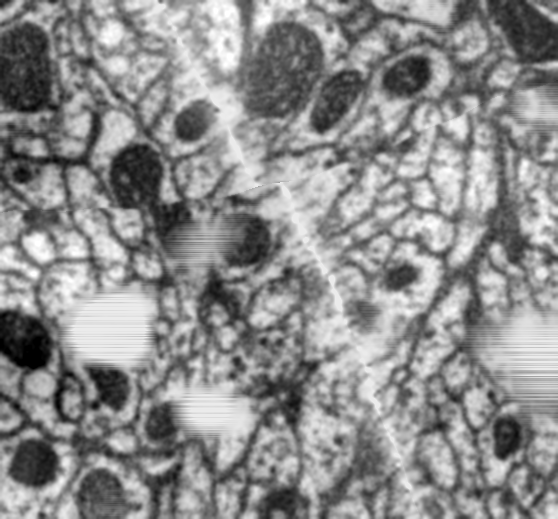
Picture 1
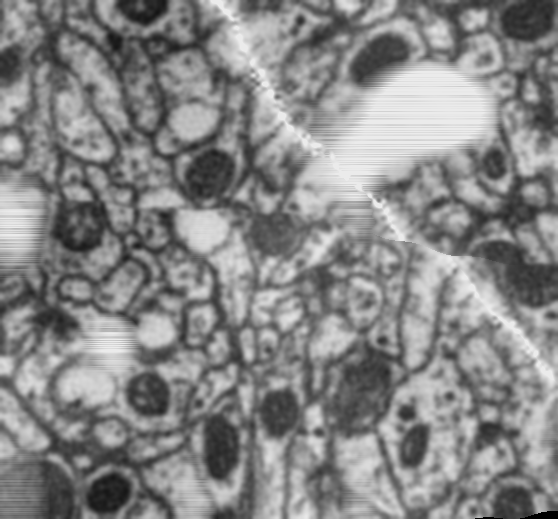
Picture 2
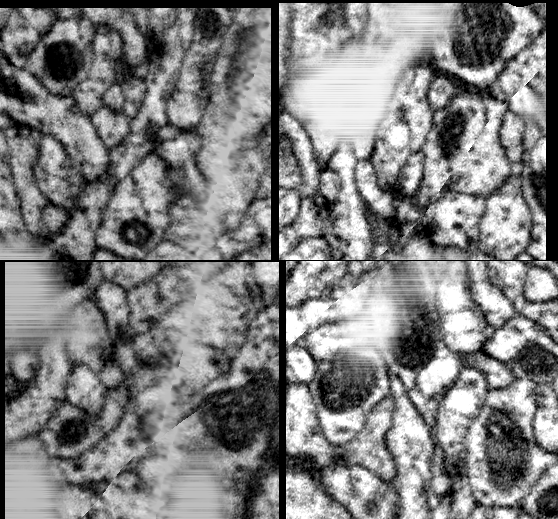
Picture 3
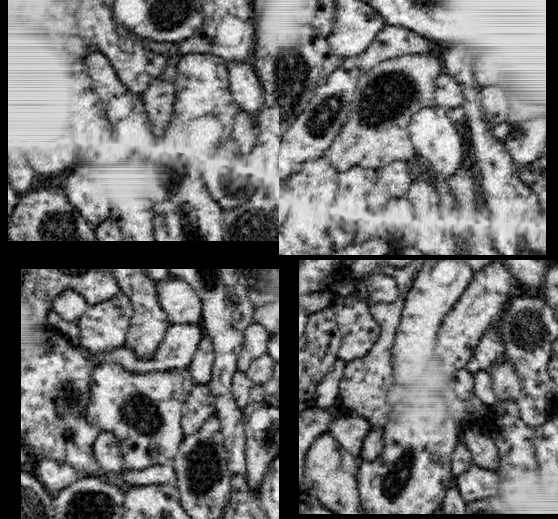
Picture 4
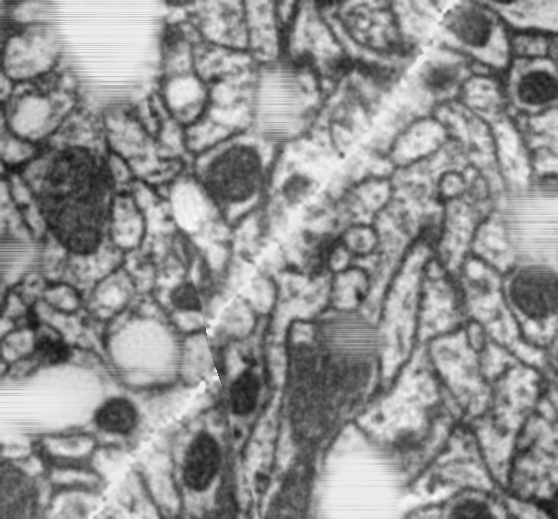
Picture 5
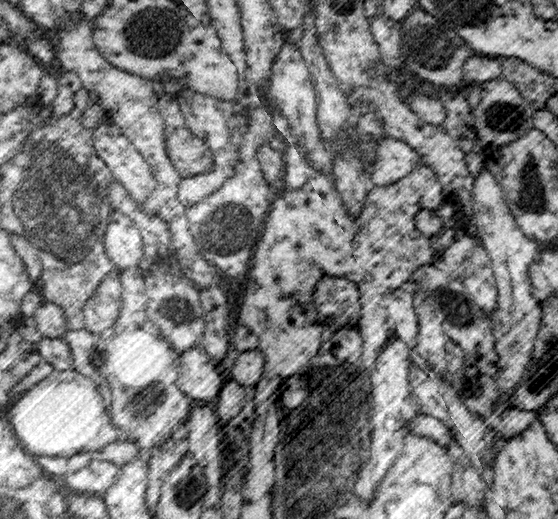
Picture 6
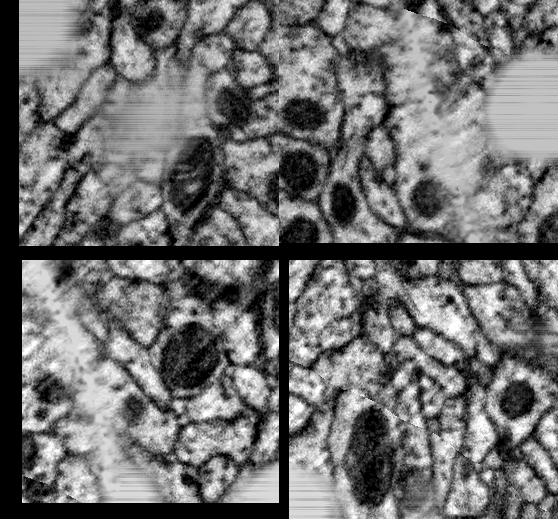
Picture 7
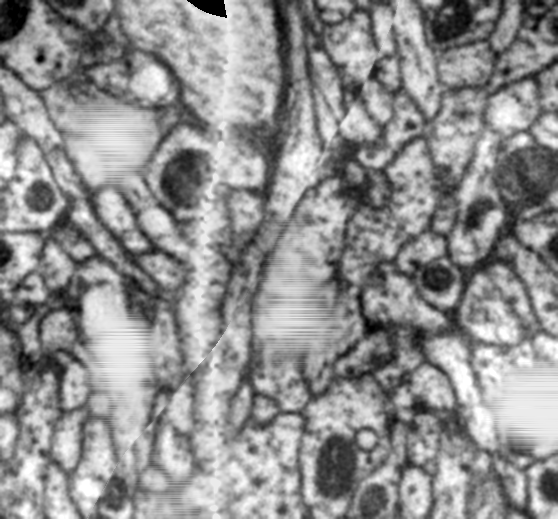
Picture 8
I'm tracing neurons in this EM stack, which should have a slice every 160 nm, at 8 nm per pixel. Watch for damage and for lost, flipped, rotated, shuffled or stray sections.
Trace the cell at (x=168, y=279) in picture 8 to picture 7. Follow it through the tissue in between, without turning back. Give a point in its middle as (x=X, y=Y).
(x=197, y=443)

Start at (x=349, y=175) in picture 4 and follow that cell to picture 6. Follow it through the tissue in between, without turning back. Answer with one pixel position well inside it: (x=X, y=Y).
(x=396, y=159)

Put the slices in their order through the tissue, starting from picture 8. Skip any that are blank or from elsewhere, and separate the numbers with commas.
8, 7, 3, 1, 4, 2, 5, 6

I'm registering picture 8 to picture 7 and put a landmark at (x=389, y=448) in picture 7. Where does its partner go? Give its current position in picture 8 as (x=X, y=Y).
(x=354, y=465)

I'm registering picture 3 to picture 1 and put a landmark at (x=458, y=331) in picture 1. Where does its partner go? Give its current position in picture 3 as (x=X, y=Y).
(x=93, y=161)

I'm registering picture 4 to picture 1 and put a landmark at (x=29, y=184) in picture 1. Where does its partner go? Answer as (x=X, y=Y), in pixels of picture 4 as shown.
(x=60, y=196)

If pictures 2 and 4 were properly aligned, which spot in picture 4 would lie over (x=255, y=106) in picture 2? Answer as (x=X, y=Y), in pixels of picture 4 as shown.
(x=268, y=120)

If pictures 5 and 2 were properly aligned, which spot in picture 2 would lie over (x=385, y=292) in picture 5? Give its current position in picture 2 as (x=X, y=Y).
(x=402, y=303)

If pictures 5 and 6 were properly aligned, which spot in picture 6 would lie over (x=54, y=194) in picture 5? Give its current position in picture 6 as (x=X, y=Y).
(x=36, y=214)

